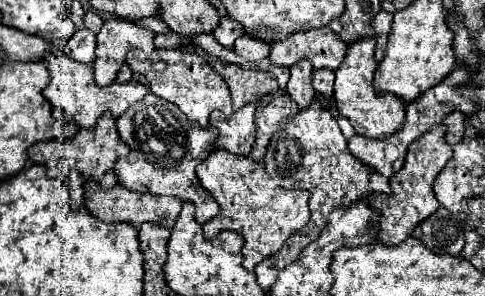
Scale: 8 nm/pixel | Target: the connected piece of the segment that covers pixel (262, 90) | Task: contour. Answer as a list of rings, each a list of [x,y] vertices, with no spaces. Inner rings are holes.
[[[210,57],[212,69],[224,77],[230,95],[232,95],[232,107],[240,109],[242,105],[256,103],[260,101],[266,93],[278,89],[278,81],[266,73],[266,71],[256,71],[256,69],[242,69],[236,65],[222,63],[216,57]]]

